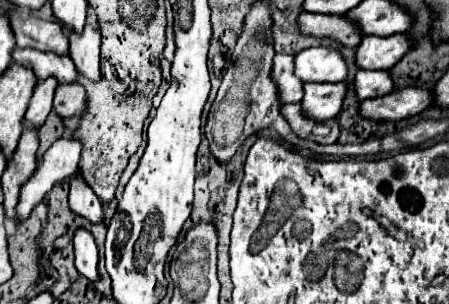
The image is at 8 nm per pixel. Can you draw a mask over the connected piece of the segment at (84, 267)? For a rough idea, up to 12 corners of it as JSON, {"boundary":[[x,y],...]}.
{"boundary":[[77,230],[75,268],[89,282],[99,280],[99,254],[91,232]]}

